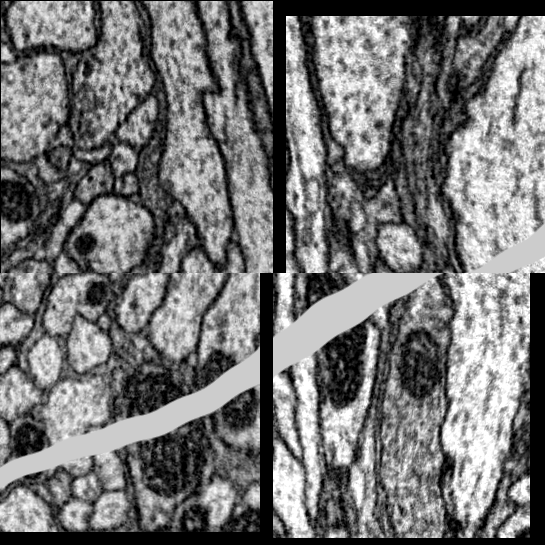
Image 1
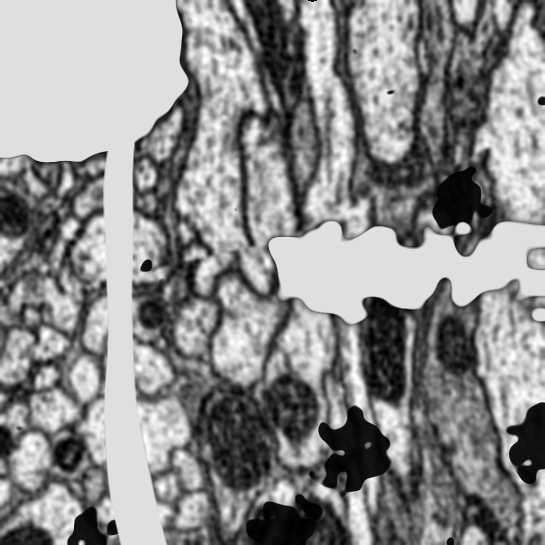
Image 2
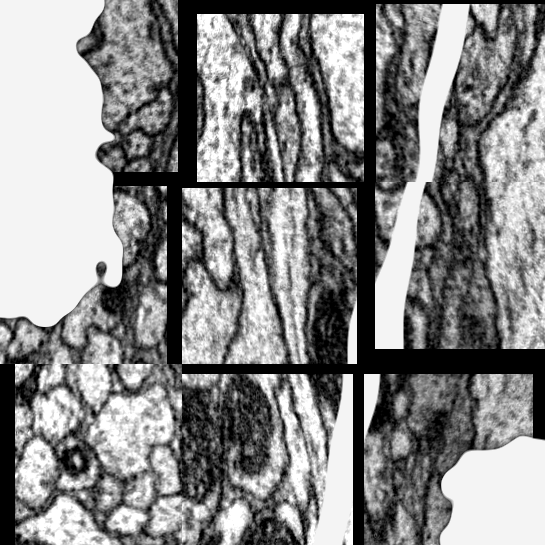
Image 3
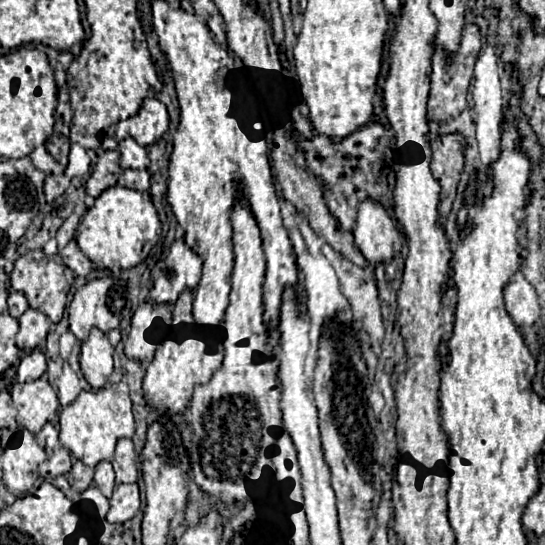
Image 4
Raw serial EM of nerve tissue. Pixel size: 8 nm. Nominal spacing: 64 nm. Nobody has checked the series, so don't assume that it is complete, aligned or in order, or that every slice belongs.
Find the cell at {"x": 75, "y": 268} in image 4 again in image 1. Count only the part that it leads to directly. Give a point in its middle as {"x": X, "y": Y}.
{"x": 67, "y": 271}

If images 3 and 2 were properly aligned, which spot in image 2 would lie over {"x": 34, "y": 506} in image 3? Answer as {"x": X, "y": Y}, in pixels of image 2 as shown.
{"x": 29, "y": 491}

